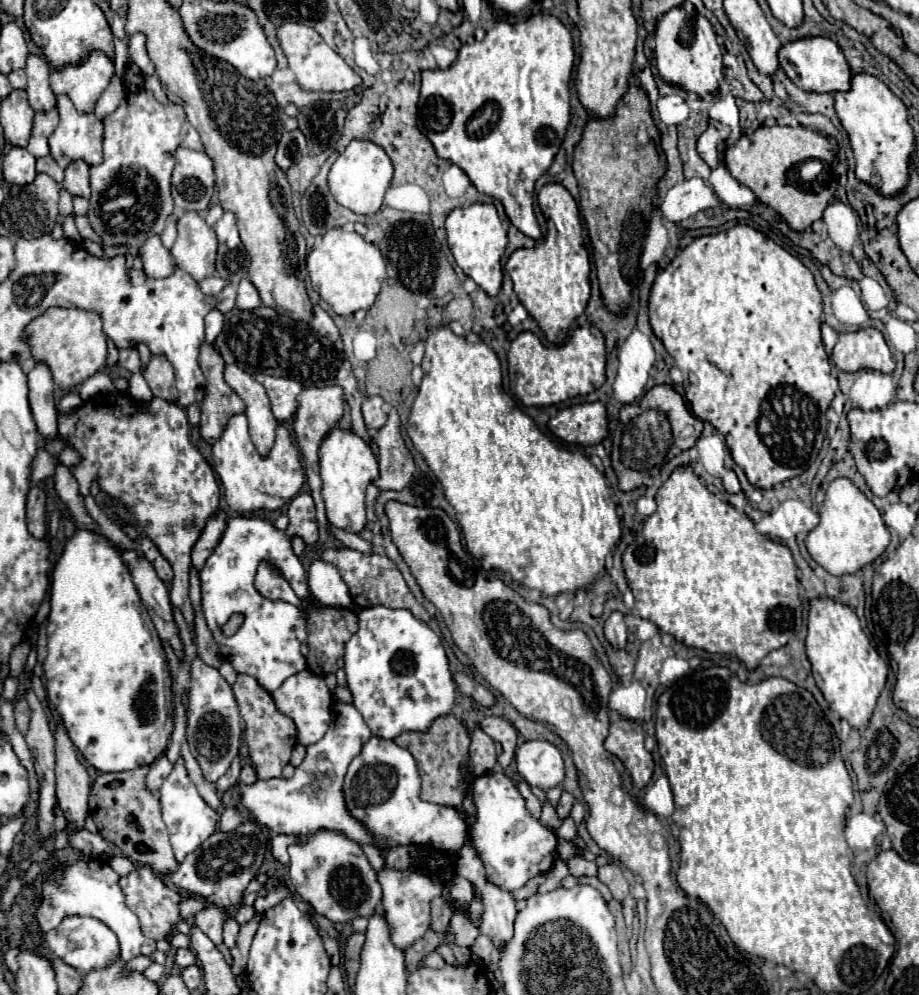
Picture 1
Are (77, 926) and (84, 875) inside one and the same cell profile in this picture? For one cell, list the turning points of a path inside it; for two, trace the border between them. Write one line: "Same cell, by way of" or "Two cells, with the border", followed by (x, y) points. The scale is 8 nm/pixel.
Two cells, with the border (44, 933), (57, 929), (58, 925), (61, 925), (61, 922), (66, 917), (84, 916), (100, 920), (116, 935)

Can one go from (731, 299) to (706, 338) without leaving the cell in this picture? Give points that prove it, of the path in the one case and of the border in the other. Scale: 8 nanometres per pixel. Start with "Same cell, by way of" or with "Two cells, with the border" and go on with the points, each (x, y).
Same cell, by way of (714, 330)

